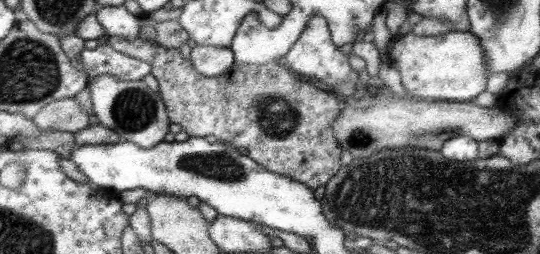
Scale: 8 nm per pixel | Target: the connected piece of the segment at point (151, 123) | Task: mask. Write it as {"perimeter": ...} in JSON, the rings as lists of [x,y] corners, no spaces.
{"perimeter":[[[109,74],[95,78],[88,85],[91,86],[93,114],[97,116],[99,124],[119,133],[119,142],[132,141],[143,149],[164,142],[171,120],[159,92],[152,91],[143,80],[116,80]]]}

